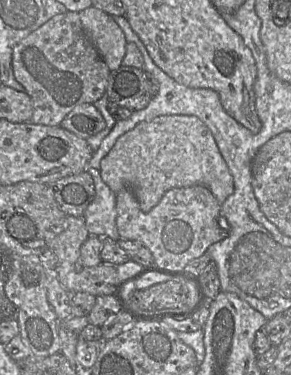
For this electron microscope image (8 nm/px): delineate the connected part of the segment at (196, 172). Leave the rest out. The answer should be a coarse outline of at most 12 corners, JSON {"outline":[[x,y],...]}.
{"outline":[[162,115],[116,140],[99,172],[140,209],[203,185],[233,177],[198,117]]}

